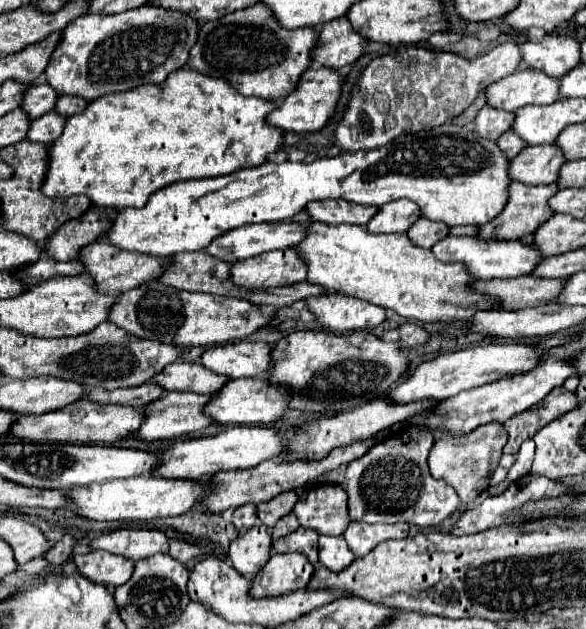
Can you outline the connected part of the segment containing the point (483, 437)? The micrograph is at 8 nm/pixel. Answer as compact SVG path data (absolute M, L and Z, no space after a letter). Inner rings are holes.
M499 423L483 425L483 427L475 429L471 435L463 435L463 437L441 435L441 439L435 441L435 445L427 457L431 475L433 475L433 479L441 479L447 485L451 485L455 489L455 493L459 495L461 503L473 503L481 493L487 491L491 475L499 467L501 449L505 443L507 443L507 433L503 431L503 427Z

